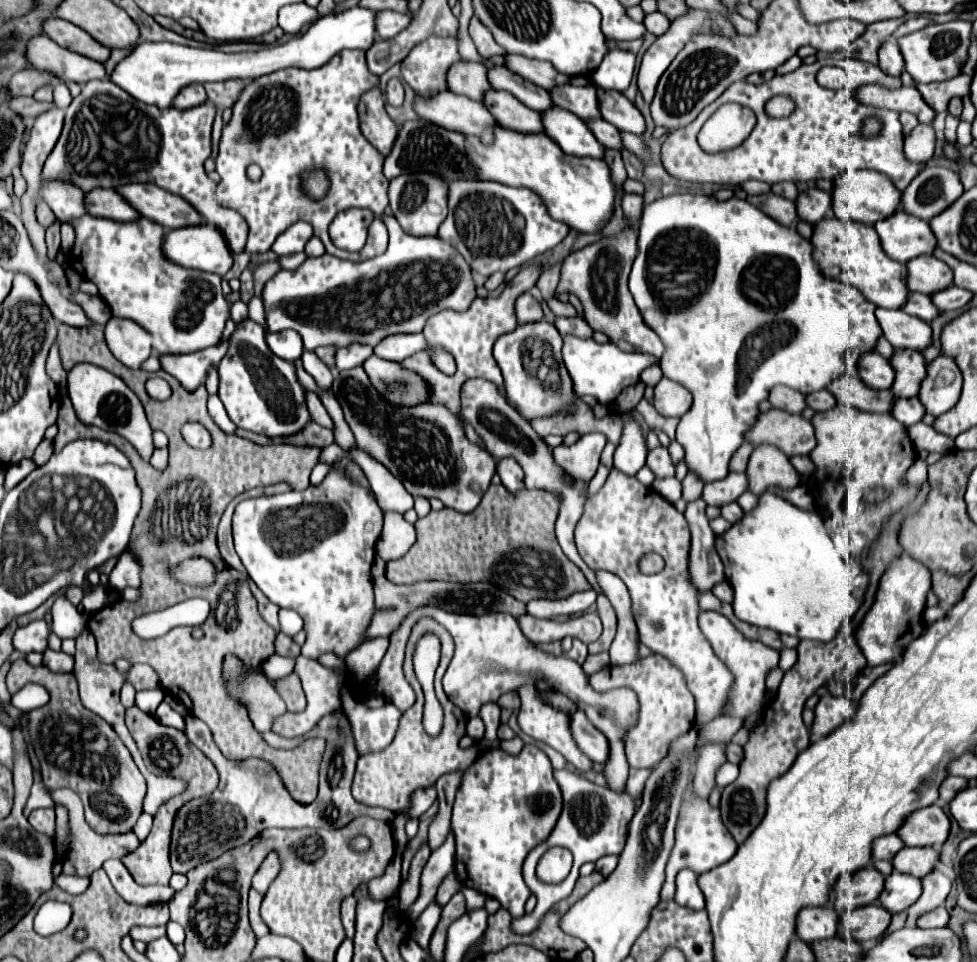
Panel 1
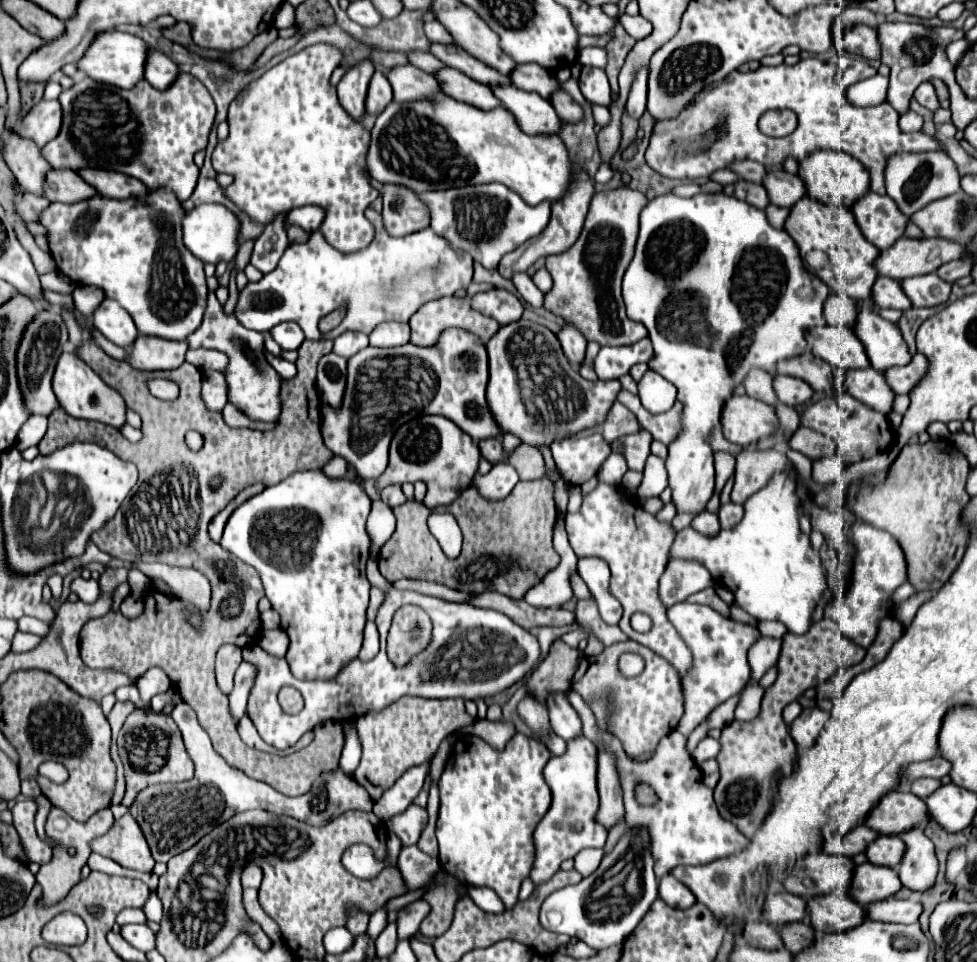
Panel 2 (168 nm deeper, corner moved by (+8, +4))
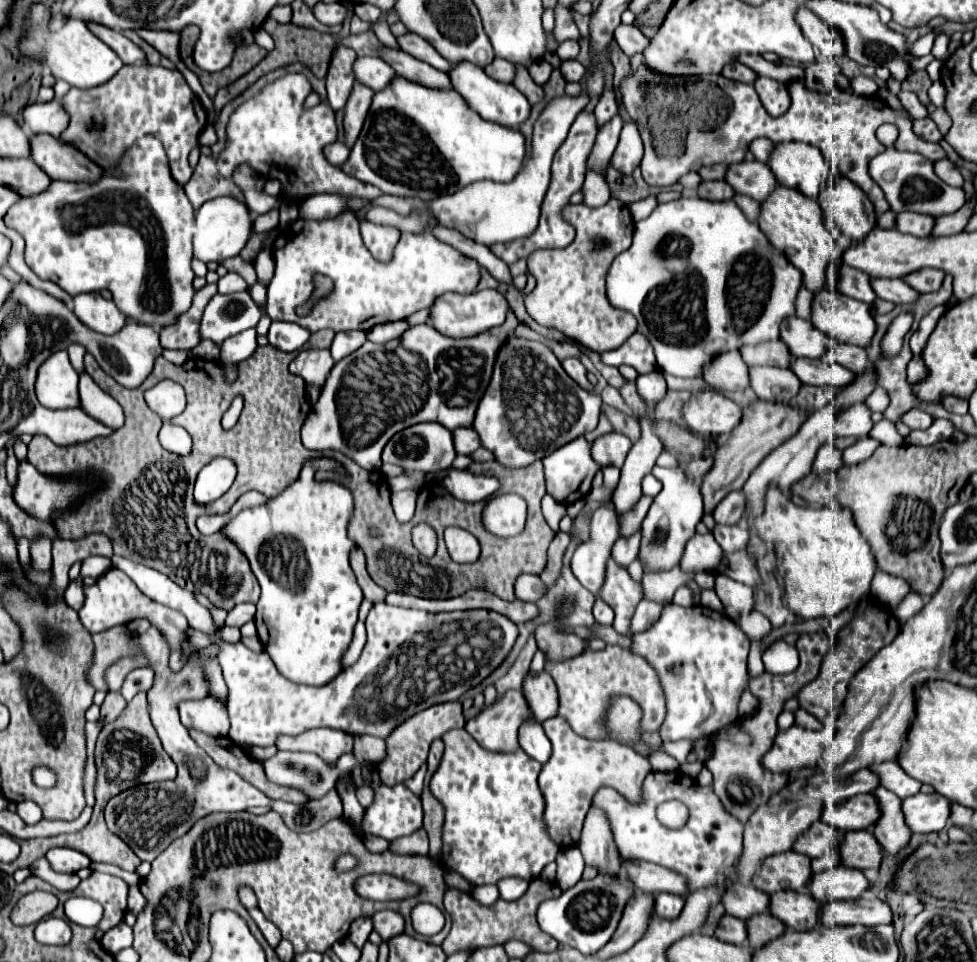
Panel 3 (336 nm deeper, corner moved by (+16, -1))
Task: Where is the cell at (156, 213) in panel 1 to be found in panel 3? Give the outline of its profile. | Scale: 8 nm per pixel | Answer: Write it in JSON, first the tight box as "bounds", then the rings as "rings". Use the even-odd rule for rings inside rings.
{"bounds":[32,135,104,183],"rings":[[[50,135],[32,137],[32,159],[40,169],[44,169],[52,179],[72,181],[72,183],[96,183],[104,171],[78,153],[72,145],[66,145]]]}

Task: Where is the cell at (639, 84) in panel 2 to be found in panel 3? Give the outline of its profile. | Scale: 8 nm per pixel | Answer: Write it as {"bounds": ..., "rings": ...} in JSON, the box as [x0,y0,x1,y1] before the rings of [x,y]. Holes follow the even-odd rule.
{"bounds":[588,115,622,173],"rings":[[[614,115],[600,131],[598,131],[598,137],[596,137],[596,143],[594,143],[594,149],[588,157],[588,167],[590,169],[598,169],[602,173],[606,173],[606,165],[618,145],[618,139],[620,139],[620,129],[622,129],[622,117],[620,115]]]}

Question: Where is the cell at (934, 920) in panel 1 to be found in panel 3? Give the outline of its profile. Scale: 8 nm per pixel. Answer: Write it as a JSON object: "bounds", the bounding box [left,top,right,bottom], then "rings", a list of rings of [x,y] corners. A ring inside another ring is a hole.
{"bounds":[822,897,894,925],"rings":[[[860,897],[856,901],[836,901],[822,907],[822,923],[826,925],[892,925],[894,915],[888,903],[878,897]]]}

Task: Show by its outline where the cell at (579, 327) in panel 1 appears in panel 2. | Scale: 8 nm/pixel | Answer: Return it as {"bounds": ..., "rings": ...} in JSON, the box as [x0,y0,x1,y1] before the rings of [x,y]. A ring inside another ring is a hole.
{"bounds":[558,324,586,368],"rings":[[[566,324],[560,332],[558,332],[558,340],[562,344],[562,350],[564,354],[568,356],[570,364],[574,368],[578,368],[584,360],[584,354],[586,354],[586,338],[570,324]]]}

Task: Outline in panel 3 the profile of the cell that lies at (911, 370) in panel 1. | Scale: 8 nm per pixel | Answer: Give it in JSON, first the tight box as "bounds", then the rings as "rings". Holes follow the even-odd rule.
{"bounds":[812,289,876,349],"rings":[[[824,289],[814,295],[812,325],[816,325],[820,331],[828,333],[828,337],[832,337],[834,341],[848,343],[848,345],[860,345],[862,349],[870,347],[872,337],[876,333],[876,321],[872,317],[870,305],[860,303],[852,297],[844,297],[842,293],[836,293],[834,289]]]}

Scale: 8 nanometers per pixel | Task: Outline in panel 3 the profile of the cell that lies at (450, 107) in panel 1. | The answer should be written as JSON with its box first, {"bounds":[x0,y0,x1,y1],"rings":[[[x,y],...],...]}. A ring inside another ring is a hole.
{"bounds":[356,57,396,91],"rings":[[[358,57],[356,59],[356,79],[374,91],[386,89],[396,77],[394,69],[378,57]]]}

